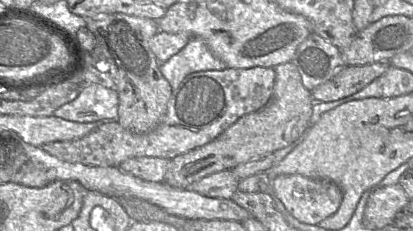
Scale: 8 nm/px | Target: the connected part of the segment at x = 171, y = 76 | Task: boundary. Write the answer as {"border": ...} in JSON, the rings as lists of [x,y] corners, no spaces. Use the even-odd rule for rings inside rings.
{"border":[[[191,37],[178,53],[160,63],[160,71],[172,89],[177,88],[188,74],[226,68],[228,66],[214,56],[206,43],[197,37]]]}

